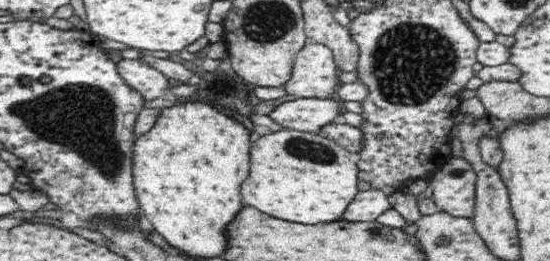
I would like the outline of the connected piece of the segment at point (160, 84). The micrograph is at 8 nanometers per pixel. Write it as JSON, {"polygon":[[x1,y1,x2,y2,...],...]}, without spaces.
{"polygon":[[123,58,116,66,121,77,146,100,163,97,169,89,168,77,143,61]]}

